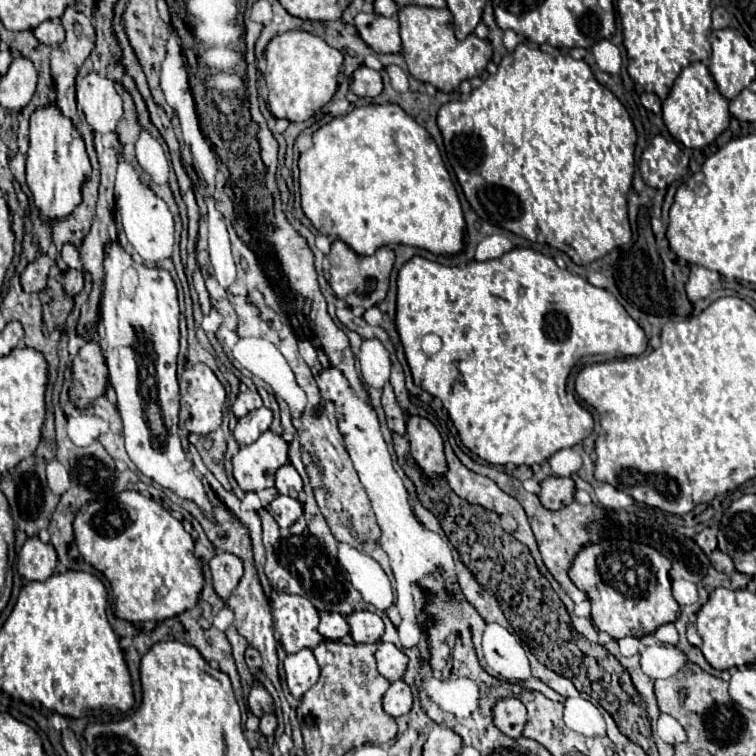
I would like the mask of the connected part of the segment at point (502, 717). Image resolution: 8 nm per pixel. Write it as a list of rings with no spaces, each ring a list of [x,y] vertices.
[[[516,698],[500,700],[494,708],[494,724],[498,726],[498,730],[502,730],[510,738],[522,736],[526,720],[528,720],[528,712],[524,704]]]

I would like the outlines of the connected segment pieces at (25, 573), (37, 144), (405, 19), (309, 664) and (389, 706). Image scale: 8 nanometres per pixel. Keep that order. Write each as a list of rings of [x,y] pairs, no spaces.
[[[28,538],[18,554],[18,574],[26,582],[44,582],[54,574],[56,552],[50,544],[40,542],[40,538]]]
[[[56,104],[36,108],[30,116],[30,150],[26,162],[26,180],[34,194],[44,220],[68,216],[80,202],[80,186],[92,172],[82,136],[76,132],[72,120],[60,112]]]
[[[404,6],[398,12],[400,36],[402,36],[402,54],[408,64],[408,72],[422,82],[434,84],[442,92],[456,92],[462,80],[480,76],[486,70],[486,64],[492,58],[492,46],[488,40],[480,40],[476,34],[470,34],[464,42],[454,36],[452,14],[448,8],[422,8],[422,6]]]
[[[308,648],[296,654],[288,654],[284,660],[284,670],[286,670],[286,684],[290,688],[290,694],[298,700],[318,682],[318,674],[320,674],[316,658]]]
[[[404,680],[394,682],[386,690],[386,694],[382,698],[384,712],[390,714],[390,716],[394,716],[394,718],[406,714],[410,710],[410,706],[412,706],[412,692],[410,692],[410,688],[408,688],[408,684]]]

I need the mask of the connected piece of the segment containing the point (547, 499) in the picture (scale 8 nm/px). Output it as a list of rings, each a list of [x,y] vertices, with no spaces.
[[[548,476],[540,482],[540,502],[548,510],[560,510],[574,502],[574,480],[572,478],[560,478],[560,476]]]

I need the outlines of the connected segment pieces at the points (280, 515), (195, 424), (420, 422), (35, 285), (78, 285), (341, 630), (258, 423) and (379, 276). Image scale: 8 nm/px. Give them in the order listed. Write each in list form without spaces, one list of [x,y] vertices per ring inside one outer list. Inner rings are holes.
[[[278,494],[278,496],[270,502],[268,512],[274,516],[274,520],[276,520],[282,528],[288,528],[288,526],[292,526],[292,524],[302,516],[302,502],[296,500],[296,498]]]
[[[196,364],[194,368],[184,370],[180,378],[180,424],[184,430],[198,436],[218,430],[222,424],[224,402],[226,402],[226,390],[206,364]]]
[[[408,416],[406,436],[412,446],[412,456],[428,476],[446,472],[446,458],[440,432],[424,416]]]
[[[46,254],[38,256],[34,262],[30,262],[26,266],[26,270],[20,274],[20,282],[22,288],[26,292],[40,292],[46,288],[46,280],[48,280],[48,270],[56,264],[56,258],[50,258]]]
[[[66,270],[64,272],[64,292],[68,298],[74,298],[78,292],[82,292],[84,288],[84,276],[78,270]]]
[[[322,612],[322,614],[320,614],[318,632],[320,632],[326,640],[340,640],[340,638],[344,638],[346,634],[350,634],[350,626],[348,626],[348,622],[346,622],[344,616],[332,614],[332,612]]]
[[[258,408],[248,412],[244,418],[238,420],[236,430],[234,430],[234,438],[238,440],[238,444],[252,444],[260,438],[260,434],[264,434],[272,424],[272,410],[270,408]]]
[[[334,240],[332,242],[332,250],[328,254],[330,258],[330,276],[332,276],[332,290],[338,298],[344,298],[348,302],[350,308],[360,308],[360,310],[366,310],[366,308],[372,308],[376,306],[378,302],[382,302],[386,298],[386,292],[388,292],[388,278],[390,278],[390,272],[392,272],[392,266],[394,266],[394,250],[390,246],[382,246],[378,248],[372,256],[360,256],[356,254],[348,244],[344,244],[342,240]]]

